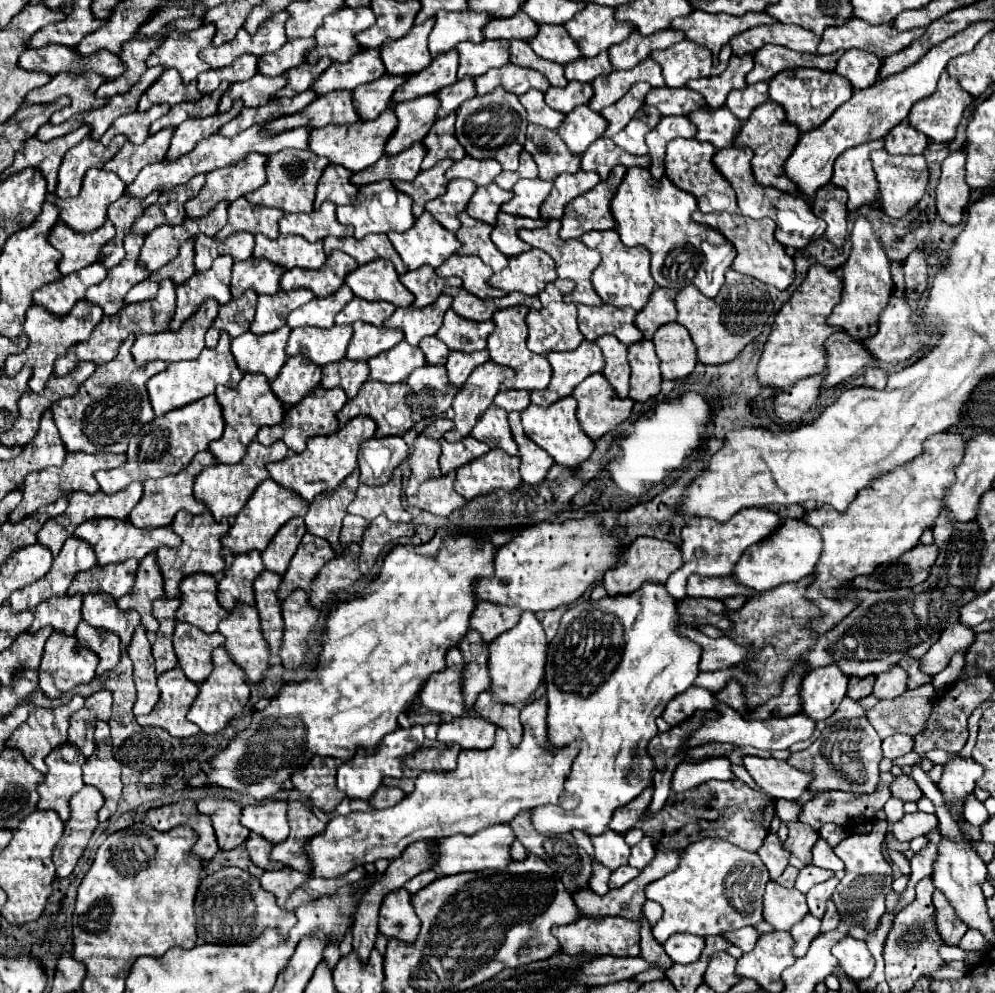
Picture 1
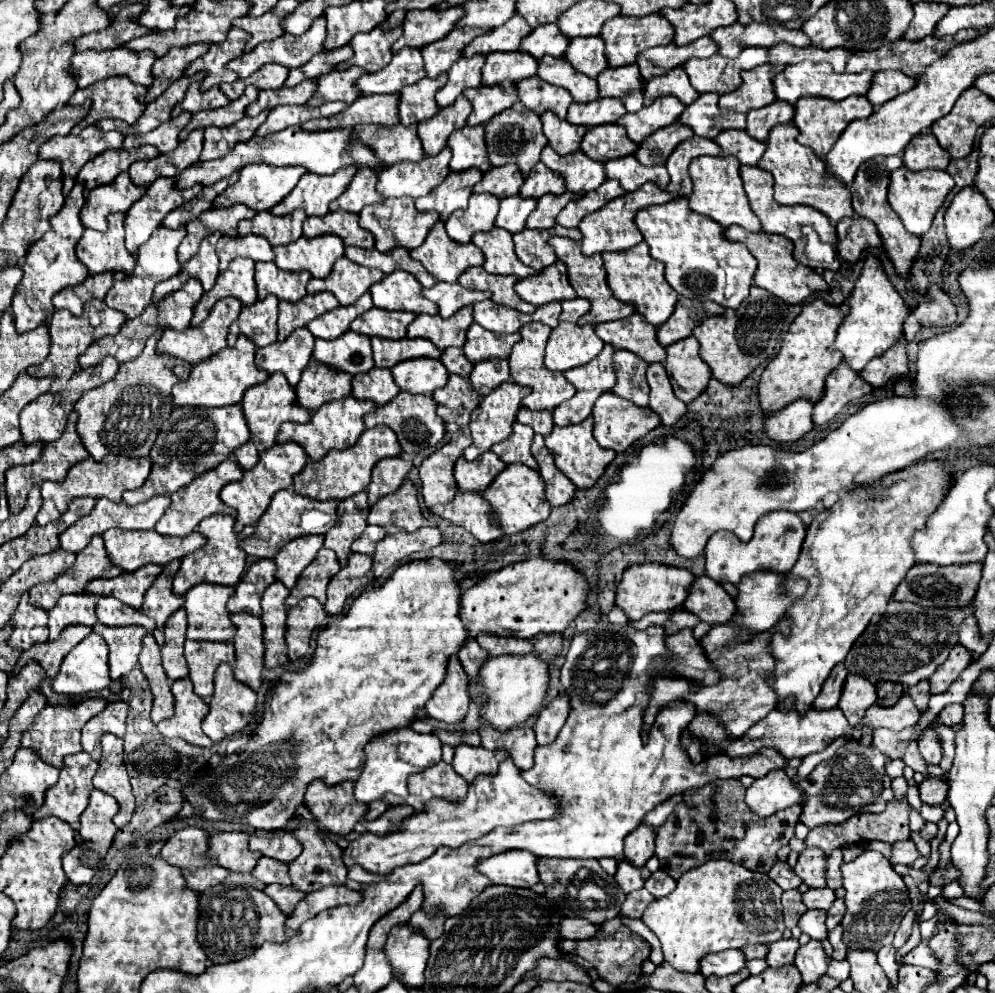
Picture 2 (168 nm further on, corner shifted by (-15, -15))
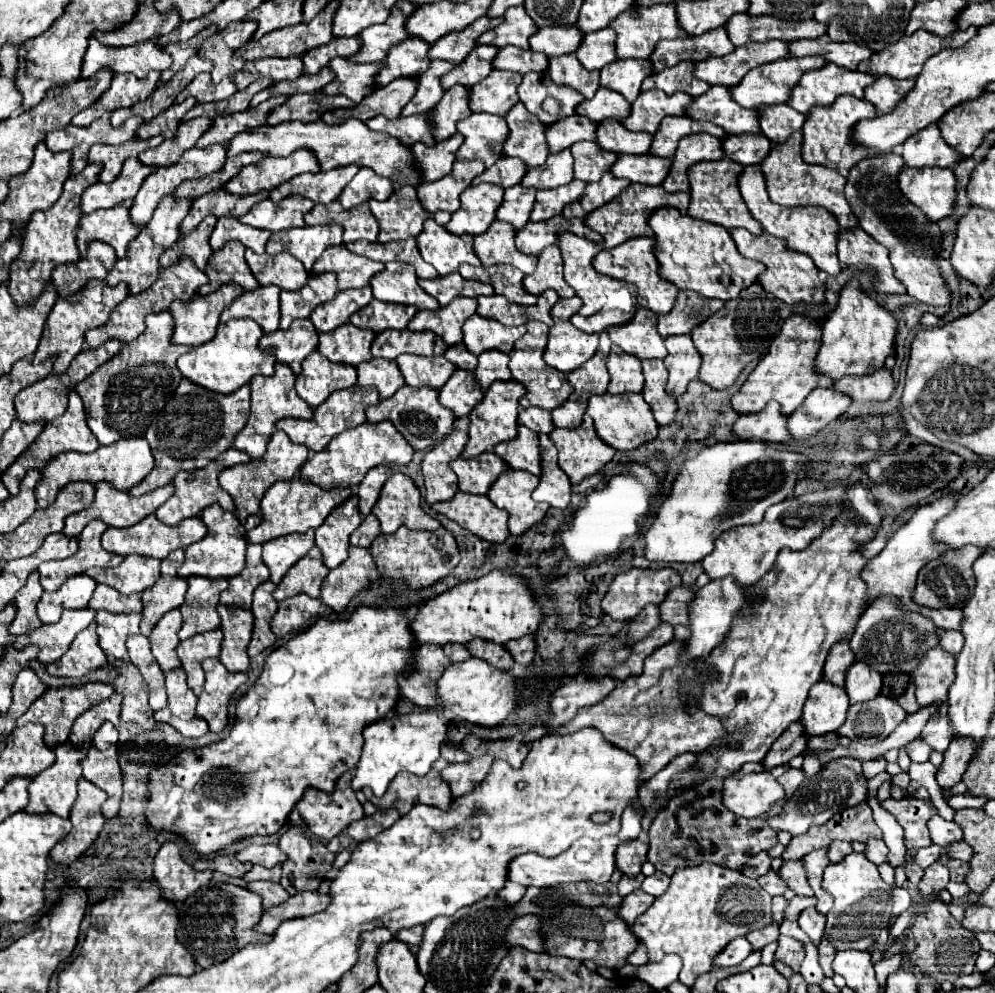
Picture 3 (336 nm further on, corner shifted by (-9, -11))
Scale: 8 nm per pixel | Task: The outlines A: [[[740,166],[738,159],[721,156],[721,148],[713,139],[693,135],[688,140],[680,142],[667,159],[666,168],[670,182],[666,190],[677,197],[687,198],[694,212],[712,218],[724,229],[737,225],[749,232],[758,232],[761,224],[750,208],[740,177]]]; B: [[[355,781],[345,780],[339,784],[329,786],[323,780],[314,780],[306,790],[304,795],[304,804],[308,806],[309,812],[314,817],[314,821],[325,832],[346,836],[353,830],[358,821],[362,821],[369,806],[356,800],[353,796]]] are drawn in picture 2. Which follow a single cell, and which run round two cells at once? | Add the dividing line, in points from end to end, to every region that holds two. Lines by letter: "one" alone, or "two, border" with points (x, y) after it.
A: two, border (720, 155), (703, 154), (696, 156), (689, 163), (688, 173), (692, 187), (687, 199)
B: one

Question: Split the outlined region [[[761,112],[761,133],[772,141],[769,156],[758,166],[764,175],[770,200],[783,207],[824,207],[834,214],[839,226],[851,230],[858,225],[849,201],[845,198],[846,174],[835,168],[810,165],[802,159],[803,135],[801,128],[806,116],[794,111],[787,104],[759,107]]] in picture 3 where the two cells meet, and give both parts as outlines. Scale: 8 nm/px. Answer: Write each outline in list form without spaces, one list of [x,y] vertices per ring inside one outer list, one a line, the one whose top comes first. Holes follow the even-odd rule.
[[[775,104],[770,107],[759,107],[761,112],[761,133],[772,141],[773,144],[783,144],[794,135],[796,131],[801,131],[806,116],[794,111],[794,108],[787,104]]]
[[[796,131],[783,144],[773,144],[769,156],[758,165],[764,175],[770,200],[783,207],[824,207],[834,214],[843,229],[859,227],[858,217],[845,198],[846,174],[835,168],[806,163],[802,159],[802,147],[802,131]]]

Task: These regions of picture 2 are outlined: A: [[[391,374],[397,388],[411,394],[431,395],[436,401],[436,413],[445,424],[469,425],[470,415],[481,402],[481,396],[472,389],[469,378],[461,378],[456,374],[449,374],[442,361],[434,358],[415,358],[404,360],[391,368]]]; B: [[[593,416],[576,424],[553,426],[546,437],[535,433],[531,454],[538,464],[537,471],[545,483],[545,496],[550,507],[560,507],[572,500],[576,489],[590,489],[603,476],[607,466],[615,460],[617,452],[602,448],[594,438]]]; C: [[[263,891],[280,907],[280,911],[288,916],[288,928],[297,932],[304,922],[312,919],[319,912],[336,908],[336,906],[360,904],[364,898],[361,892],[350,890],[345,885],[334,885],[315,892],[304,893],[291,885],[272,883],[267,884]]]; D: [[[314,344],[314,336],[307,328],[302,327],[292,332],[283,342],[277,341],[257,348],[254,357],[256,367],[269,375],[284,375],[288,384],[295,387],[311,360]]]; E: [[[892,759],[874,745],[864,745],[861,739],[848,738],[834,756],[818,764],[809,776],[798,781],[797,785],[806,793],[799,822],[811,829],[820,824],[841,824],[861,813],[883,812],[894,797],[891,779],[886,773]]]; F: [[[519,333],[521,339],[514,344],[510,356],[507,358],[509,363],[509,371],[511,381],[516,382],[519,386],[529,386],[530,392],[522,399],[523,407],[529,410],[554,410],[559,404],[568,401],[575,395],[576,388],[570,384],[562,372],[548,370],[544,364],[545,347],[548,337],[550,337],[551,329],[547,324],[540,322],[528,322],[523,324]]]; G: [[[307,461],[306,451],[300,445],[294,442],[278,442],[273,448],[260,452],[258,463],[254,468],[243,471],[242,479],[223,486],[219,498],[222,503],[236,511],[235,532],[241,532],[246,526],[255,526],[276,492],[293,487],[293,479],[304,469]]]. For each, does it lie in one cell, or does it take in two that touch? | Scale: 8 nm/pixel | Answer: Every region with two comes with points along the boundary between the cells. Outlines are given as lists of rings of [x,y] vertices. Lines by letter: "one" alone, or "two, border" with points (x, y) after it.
A: two, border (449, 374), (447, 381), (430, 394)
B: two, border (544, 437), (544, 445), (550, 452), (555, 465), (577, 488)
C: two, border (306, 893), (296, 905), (289, 917)
D: one
E: one
F: one
G: one

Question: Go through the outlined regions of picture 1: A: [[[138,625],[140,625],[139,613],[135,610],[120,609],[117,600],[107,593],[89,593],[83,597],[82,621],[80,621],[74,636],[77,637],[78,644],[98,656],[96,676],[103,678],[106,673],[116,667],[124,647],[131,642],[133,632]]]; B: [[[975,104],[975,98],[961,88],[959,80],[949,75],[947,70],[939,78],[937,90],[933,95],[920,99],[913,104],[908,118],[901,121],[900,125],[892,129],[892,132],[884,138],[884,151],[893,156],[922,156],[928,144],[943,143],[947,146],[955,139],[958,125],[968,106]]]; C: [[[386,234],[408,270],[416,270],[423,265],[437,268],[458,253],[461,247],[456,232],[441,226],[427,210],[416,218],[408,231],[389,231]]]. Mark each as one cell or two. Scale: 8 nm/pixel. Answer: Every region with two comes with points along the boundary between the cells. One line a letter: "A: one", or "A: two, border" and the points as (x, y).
A: two, border (82, 620), (95, 627), (104, 627), (109, 631), (113, 631), (120, 639), (123, 647)
B: two, border (908, 118), (908, 122), (918, 131), (922, 132), (931, 142)
C: one

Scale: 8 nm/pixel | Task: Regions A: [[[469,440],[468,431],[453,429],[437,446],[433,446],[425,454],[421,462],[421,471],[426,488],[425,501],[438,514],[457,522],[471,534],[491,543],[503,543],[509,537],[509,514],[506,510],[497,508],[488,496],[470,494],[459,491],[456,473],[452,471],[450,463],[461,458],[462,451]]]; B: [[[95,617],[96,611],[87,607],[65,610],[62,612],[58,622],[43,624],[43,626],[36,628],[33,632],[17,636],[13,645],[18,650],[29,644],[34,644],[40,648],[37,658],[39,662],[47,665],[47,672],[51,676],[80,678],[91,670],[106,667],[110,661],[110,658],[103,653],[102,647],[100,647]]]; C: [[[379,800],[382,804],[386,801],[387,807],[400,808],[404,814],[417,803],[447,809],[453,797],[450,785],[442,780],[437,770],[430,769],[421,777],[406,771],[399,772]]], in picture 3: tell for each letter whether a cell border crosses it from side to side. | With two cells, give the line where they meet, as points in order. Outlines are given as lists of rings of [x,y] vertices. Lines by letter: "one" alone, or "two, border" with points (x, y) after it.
A: two, border (459, 491), (450, 499), (436, 501), (431, 505)
B: two, border (94, 621), (82, 629), (65, 651), (47, 665)
C: one

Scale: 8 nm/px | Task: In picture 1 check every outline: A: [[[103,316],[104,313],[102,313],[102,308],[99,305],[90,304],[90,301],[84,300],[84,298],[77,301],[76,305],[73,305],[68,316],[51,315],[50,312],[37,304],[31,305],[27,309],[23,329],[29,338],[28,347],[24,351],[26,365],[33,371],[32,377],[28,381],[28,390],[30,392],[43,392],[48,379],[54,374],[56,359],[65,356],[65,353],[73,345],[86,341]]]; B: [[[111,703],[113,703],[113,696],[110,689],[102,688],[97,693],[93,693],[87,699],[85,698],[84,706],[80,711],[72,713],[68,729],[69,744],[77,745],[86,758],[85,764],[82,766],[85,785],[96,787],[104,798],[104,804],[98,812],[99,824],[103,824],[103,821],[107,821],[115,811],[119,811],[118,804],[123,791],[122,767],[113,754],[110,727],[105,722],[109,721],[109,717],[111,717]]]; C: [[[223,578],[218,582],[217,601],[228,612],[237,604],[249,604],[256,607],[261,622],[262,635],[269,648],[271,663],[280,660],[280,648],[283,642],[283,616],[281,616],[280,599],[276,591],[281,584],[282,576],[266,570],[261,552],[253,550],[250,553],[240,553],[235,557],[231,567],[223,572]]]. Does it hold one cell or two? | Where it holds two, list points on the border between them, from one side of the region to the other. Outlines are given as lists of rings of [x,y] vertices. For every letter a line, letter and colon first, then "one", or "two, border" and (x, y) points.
A: one
B: two, border (104, 721), (100, 719), (95, 723), (93, 731), (94, 748), (86, 758)
C: two, border (265, 570), (252, 583), (254, 604)

